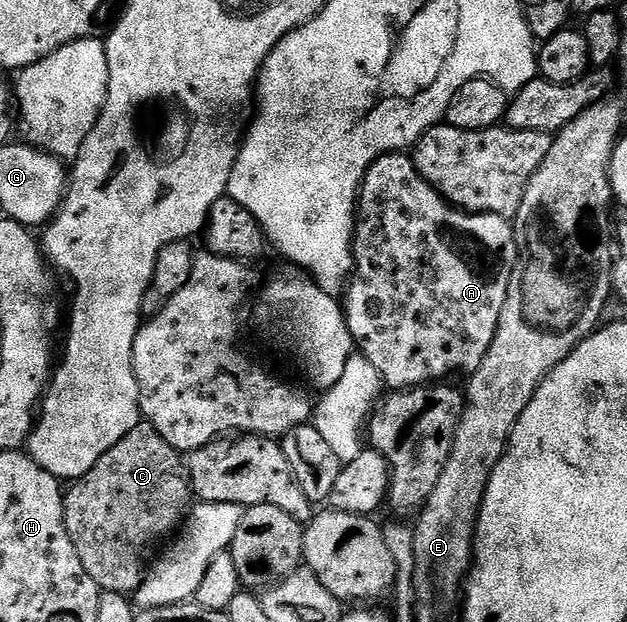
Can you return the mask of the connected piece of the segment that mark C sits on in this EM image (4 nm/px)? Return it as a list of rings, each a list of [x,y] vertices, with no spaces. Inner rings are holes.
[[[142,420],[70,486],[73,487],[64,491],[65,527],[71,544],[75,544],[75,552],[79,552],[79,560],[83,560],[83,568],[87,568],[87,576],[91,576],[103,592],[136,595],[147,573],[145,557],[149,549],[160,538],[168,539],[182,525],[191,506],[189,467],[182,451],[171,448],[152,424]]]

